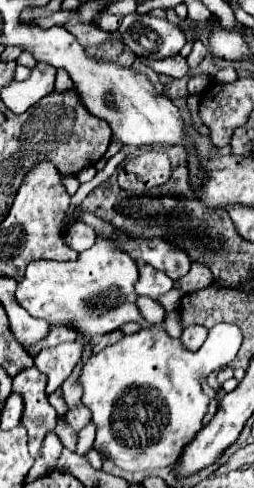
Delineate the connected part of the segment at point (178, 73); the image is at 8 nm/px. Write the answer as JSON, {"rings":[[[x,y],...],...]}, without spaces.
{"rings":[[[135,56],[135,62],[143,62],[155,72],[169,74],[171,78],[181,78],[189,72],[189,66],[183,56],[169,56],[169,60],[147,60],[147,56]]]}

